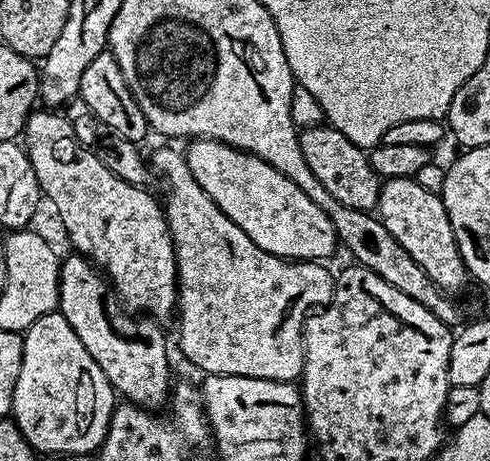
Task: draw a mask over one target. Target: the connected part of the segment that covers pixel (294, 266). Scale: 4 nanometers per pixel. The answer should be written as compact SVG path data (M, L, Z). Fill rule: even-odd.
M169 147L159 148L154 153L153 159L151 155L151 167L156 174L158 171L165 178L163 208L165 211L165 220L173 238L175 261L177 262L179 316L181 315L181 324L177 327L177 343L181 346L182 353L205 375L251 377L252 379L266 379L267 381L279 381L280 383L291 383L300 380L301 371L305 368L305 321L314 309L326 307L331 301L331 297L333 296L333 280L335 278L334 272L332 270L329 272L325 268L328 266L321 261L281 259L277 255L272 255L263 249L259 249L259 245L255 245L255 241L251 241L251 237L247 237L247 233L243 233L243 229L239 229L239 225L235 225L235 221L231 221L231 217L227 217L223 213L223 209L219 209L219 205L215 205L215 201L211 201L211 197L207 197L207 193L203 193L199 181L195 181L191 169L187 165L185 156L180 150L172 151Z

